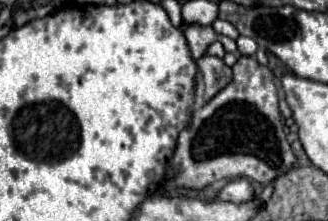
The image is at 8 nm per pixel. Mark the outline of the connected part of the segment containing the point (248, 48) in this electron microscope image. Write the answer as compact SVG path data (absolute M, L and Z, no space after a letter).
M241 35L241 37L237 39L237 51L239 51L241 55L255 55L255 51L257 51L257 43L255 43L253 39Z

